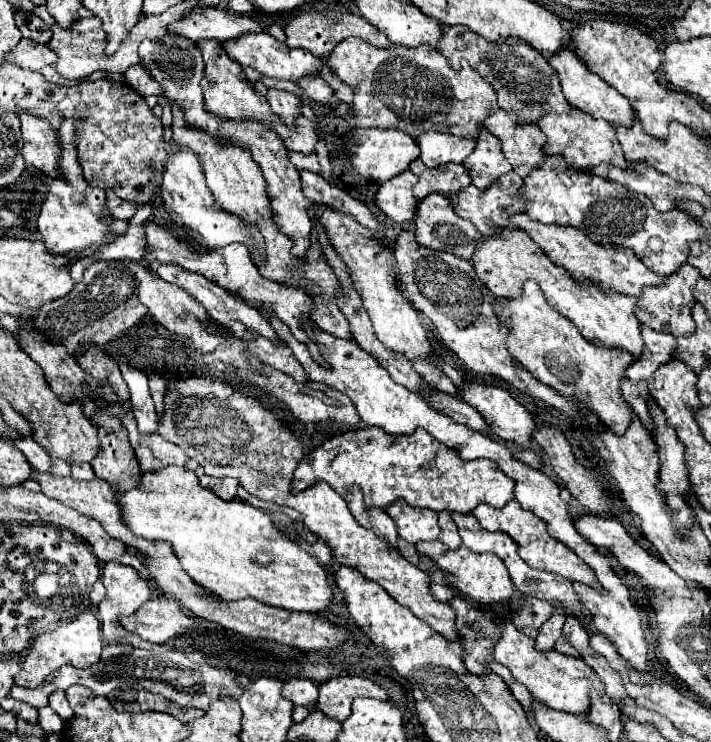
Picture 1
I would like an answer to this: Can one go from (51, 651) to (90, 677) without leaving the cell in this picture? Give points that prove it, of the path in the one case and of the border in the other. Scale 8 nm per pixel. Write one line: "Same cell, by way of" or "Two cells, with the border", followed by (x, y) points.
Two cells, with the border (15, 684), (22, 687), (36, 688), (43, 685), (60, 667), (70, 664), (72, 667), (85, 669), (92, 667), (92, 665), (99, 663), (101, 660)

